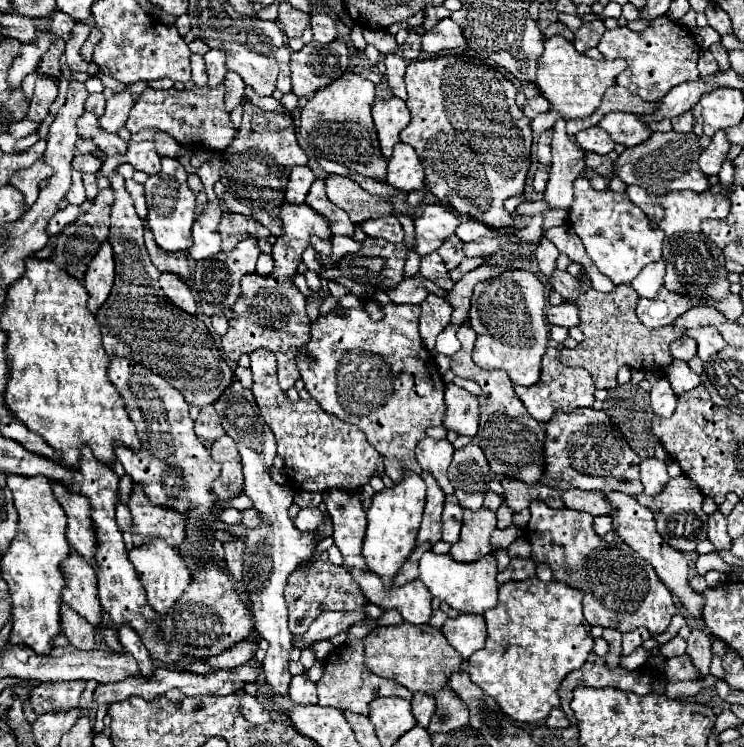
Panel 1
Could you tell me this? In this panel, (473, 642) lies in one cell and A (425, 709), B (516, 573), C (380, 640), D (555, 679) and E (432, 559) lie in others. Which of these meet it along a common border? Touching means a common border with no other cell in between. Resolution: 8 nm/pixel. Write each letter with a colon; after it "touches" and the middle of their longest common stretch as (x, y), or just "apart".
A: apart
B: apart
C: touches (450, 644)
D: touches (485, 638)
E: touches (472, 613)

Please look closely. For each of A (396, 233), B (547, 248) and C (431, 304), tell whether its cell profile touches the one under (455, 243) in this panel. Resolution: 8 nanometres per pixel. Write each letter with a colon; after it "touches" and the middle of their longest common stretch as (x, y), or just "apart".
A: apart
B: apart
C: apart

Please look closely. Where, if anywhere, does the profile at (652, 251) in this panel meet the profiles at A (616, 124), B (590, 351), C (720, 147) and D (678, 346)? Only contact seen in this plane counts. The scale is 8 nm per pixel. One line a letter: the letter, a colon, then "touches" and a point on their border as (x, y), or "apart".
A: apart
B: touches (622, 283)
C: apart
D: apart

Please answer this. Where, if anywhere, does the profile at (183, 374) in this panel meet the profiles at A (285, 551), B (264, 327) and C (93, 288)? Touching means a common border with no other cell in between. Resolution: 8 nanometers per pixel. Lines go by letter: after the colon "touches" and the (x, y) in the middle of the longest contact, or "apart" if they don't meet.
A: touches (224, 389)
B: touches (222, 352)
C: touches (114, 275)

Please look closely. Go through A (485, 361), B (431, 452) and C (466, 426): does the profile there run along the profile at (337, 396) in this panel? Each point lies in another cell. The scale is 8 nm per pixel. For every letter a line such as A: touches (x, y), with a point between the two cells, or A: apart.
A: apart
B: touches (415, 454)
C: touches (445, 403)

